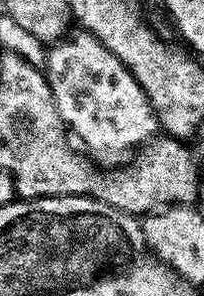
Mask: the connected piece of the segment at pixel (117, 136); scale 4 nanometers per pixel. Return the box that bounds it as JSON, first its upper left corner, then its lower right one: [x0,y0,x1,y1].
[46,33,160,165]

